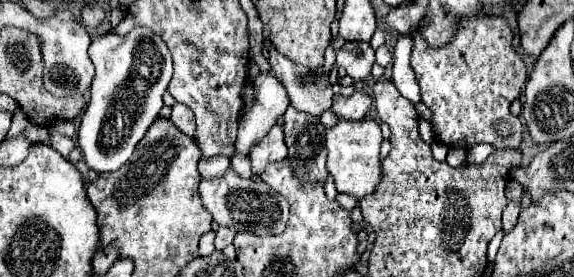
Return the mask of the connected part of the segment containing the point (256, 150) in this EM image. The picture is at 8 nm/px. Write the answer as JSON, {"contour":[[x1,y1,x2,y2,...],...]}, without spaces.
{"contour":[[275,124,265,138,261,138,249,152,251,156,251,166,253,172,259,174,261,168,265,168,265,164,269,162,277,162,283,160,287,156,287,146,285,146,285,138,283,138,283,128,279,124]]}

